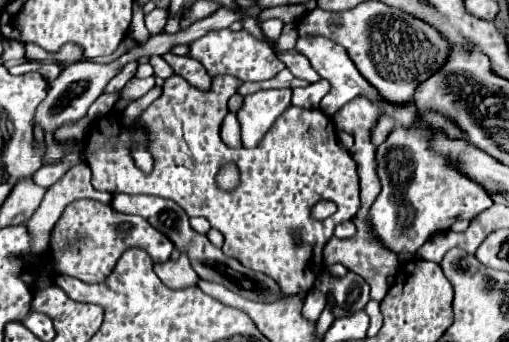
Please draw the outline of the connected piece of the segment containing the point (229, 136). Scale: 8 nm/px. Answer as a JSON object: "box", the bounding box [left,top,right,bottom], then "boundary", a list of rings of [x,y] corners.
{"box":[220,112,240,148],"boundary":[[[228,112],[226,118],[222,120],[222,126],[220,126],[220,138],[222,142],[228,146],[228,148],[240,148],[240,124],[236,120],[236,114]]]}

